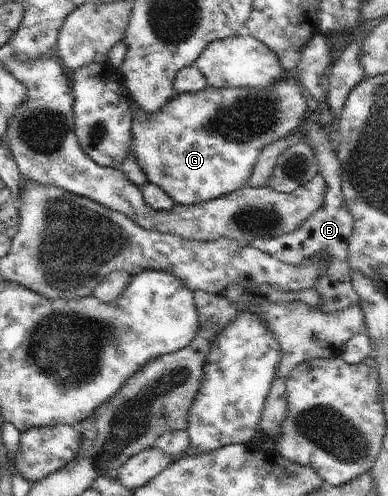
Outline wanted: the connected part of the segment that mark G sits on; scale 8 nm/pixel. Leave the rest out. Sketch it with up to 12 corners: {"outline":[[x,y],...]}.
{"outline":[[269,87],[129,107],[132,154],[176,204],[226,196],[313,106]]}

